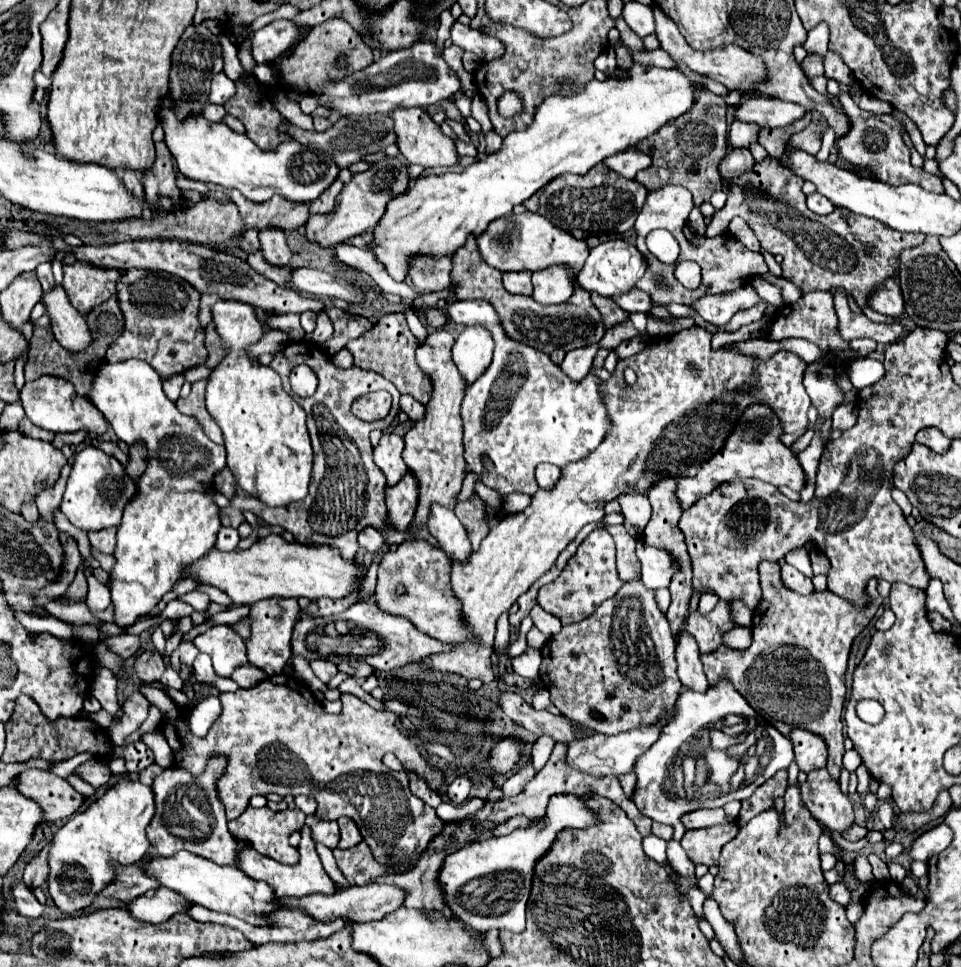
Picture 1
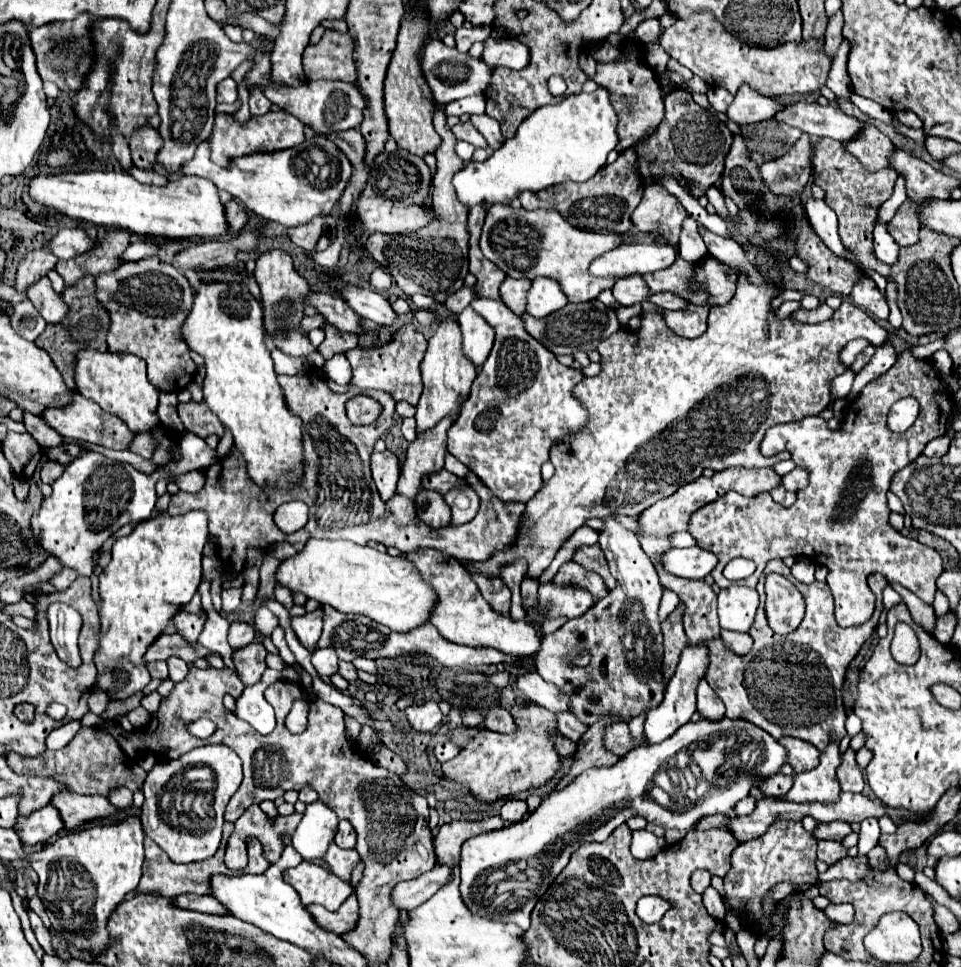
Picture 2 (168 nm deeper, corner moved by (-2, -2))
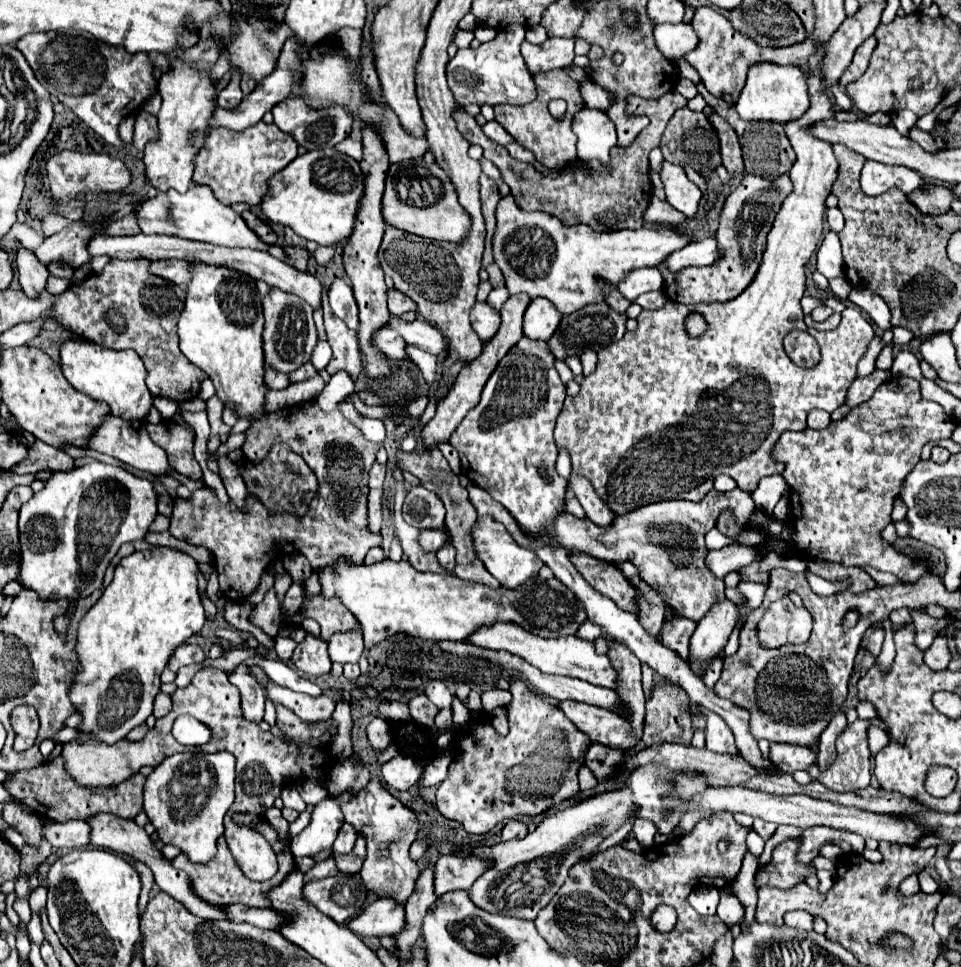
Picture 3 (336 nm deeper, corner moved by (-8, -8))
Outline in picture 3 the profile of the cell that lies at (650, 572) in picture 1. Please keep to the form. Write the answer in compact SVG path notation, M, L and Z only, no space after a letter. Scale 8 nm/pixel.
M724 546L720 550L712 550L706 556L706 568L718 576L724 578L728 572L734 572L754 560L754 550L748 546Z

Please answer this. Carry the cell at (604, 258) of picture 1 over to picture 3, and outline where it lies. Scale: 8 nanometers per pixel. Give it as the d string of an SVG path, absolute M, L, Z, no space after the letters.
M706 238L706 240L698 240L692 242L688 246L684 246L682 250L672 252L668 258L664 258L660 262L660 266L668 268L670 272L678 272L684 270L688 266L706 266L712 264L716 260L716 240L714 238Z

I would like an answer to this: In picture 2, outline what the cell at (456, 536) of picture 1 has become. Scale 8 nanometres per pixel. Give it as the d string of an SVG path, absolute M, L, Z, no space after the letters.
M420 490L414 500L418 518L430 528L442 528L450 522L450 508L444 498L434 490Z

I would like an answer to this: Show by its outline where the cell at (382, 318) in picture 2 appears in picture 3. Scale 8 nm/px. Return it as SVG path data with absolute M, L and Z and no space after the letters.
M390 314L388 328L396 330L408 344L414 344L416 348L420 348L424 352L440 354L446 348L442 332L436 326L428 324L424 318L416 318L414 322L406 322L400 316Z

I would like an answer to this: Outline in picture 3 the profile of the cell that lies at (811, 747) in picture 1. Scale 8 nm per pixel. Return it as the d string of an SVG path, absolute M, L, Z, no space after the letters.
M772 744L770 746L770 758L782 772L796 772L806 770L816 762L816 752L804 746L792 746L792 744Z

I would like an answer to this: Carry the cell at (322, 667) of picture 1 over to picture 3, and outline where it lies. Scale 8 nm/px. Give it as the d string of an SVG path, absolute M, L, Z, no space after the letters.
M346 632L346 634L334 634L328 640L328 654L332 662L358 662L362 656L364 644L360 632Z

